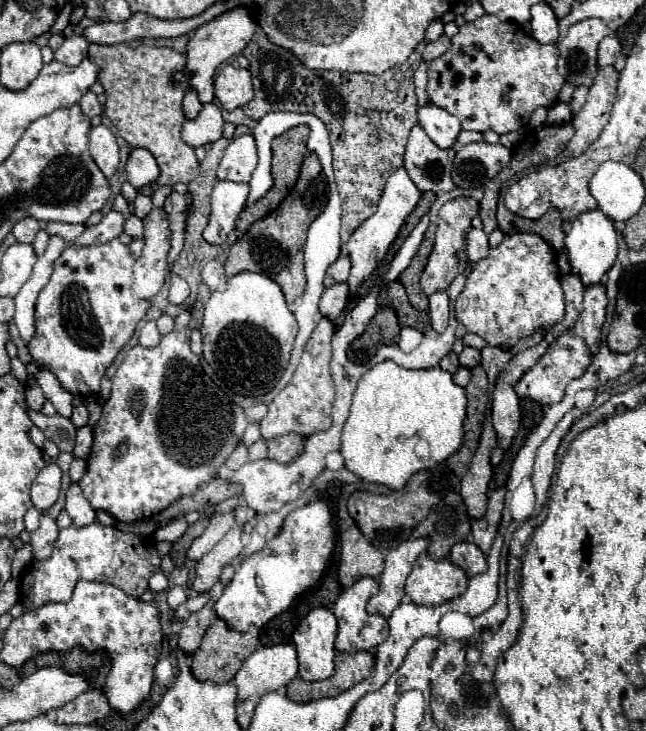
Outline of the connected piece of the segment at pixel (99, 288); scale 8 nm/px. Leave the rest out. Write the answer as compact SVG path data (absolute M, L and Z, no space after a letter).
M114 238L114 240L106 242L106 244L100 244L100 246L86 246L86 248L66 246L66 250L62 252L62 256L60 256L60 258L56 260L56 264L54 264L54 274L52 274L50 282L42 288L42 292L40 292L40 296L38 296L38 302L36 302L36 336L34 336L34 340L28 344L30 354L32 354L32 358L34 358L34 362L36 362L38 366L44 366L44 368L52 370L52 372L58 376L60 384L62 384L68 392L72 392L72 394L78 394L78 396L98 394L98 392L100 392L100 380L102 380L106 368L108 368L108 366L112 364L112 360L116 358L116 354L121 352L126 344L132 344L132 346L134 346L138 343L139 333L137 332L140 332L138 325L141 322L143 323L143 321L156 321L162 314L167 314L175 318L182 308L181 306L169 303L167 297L158 297L158 295L150 300L136 300L134 294L132 294L132 268L135 262L136 258L133 254L130 254L128 246L122 244L118 238Z

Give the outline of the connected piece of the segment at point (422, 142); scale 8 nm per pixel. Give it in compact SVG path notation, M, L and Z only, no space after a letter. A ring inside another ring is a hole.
M414 126L404 152L404 168L410 180L418 186L418 190L426 192L448 192L454 190L454 182L450 178L454 160L452 148L438 148L420 126Z

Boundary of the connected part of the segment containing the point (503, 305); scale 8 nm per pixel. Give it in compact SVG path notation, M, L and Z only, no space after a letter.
M516 232L506 236L498 246L490 248L488 258L474 264L466 288L456 300L456 318L468 332L478 334L490 346L514 346L520 338L532 336L536 330L552 328L565 313L564 294L560 286L560 270L556 264L556 250L540 236Z

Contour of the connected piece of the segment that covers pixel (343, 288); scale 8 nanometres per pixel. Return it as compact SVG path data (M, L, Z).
M334 284L332 288L322 292L318 308L324 318L336 320L346 308L346 302L348 302L348 284Z

